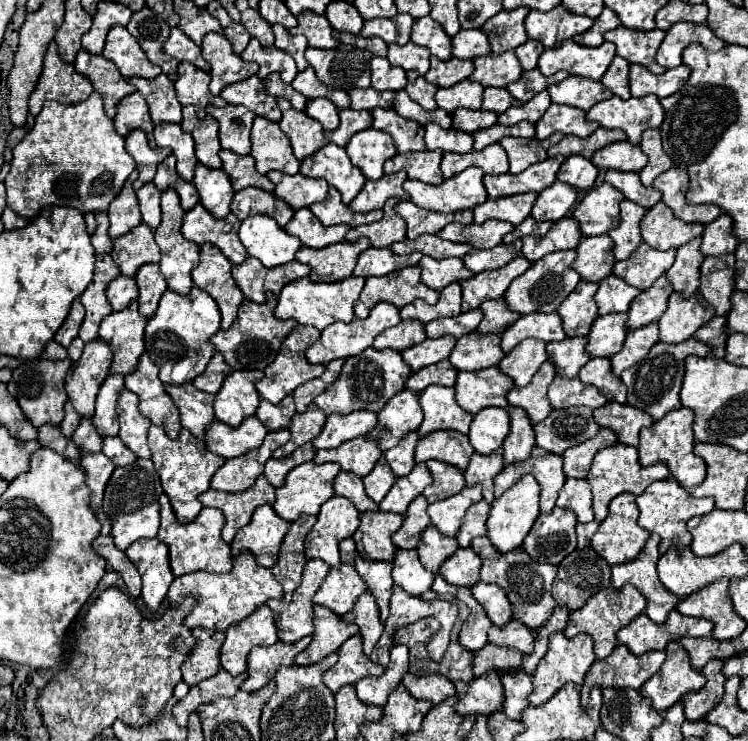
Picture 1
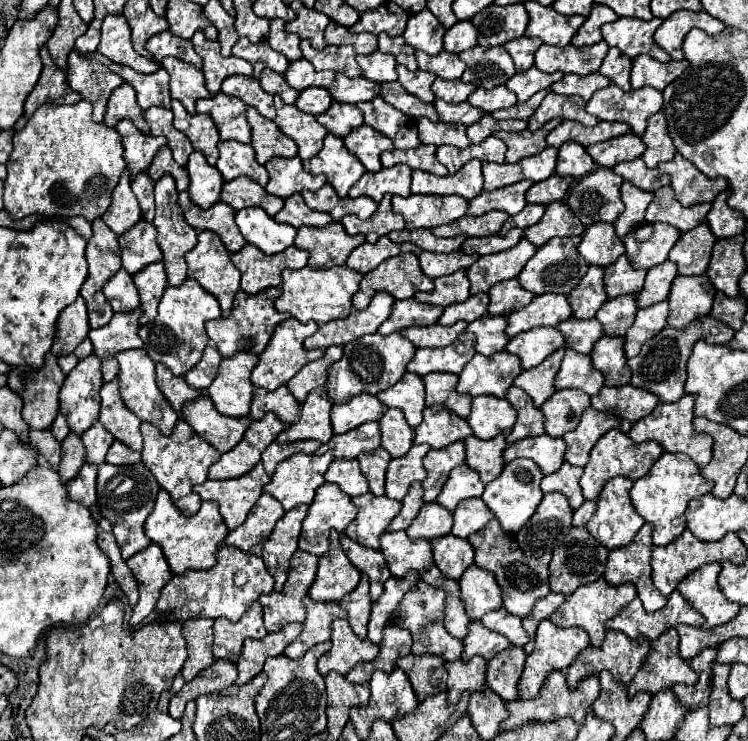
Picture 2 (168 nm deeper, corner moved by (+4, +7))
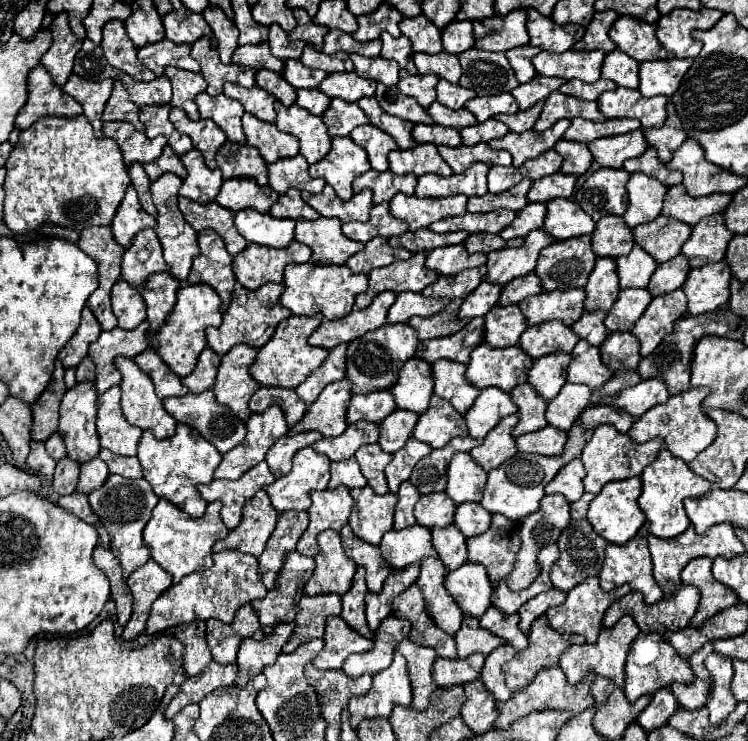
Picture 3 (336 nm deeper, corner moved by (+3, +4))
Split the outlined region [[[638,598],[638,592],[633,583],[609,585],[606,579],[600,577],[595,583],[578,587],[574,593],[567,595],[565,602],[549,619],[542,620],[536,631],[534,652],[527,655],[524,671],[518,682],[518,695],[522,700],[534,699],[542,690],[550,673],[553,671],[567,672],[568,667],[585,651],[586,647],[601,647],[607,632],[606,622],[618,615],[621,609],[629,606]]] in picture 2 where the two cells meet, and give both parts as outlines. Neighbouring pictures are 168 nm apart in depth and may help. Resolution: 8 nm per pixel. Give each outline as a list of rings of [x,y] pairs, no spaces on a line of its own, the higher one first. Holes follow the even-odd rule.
[[[600,577],[595,583],[582,585],[574,593],[567,595],[565,602],[550,615],[549,620],[562,629],[582,627],[590,637],[590,644],[593,647],[601,647],[607,632],[606,622],[613,619],[621,609],[629,606],[629,603],[636,598],[638,598],[638,592],[633,583],[614,586],[609,585],[606,579]]]
[[[549,619],[542,620],[538,624],[536,631],[536,641],[534,652],[527,655],[524,665],[524,671],[518,682],[518,695],[522,700],[534,699],[542,690],[550,673],[553,671],[567,672],[568,667],[576,661],[576,658],[589,647],[590,637],[582,627],[574,626],[572,628],[562,629],[551,623]]]

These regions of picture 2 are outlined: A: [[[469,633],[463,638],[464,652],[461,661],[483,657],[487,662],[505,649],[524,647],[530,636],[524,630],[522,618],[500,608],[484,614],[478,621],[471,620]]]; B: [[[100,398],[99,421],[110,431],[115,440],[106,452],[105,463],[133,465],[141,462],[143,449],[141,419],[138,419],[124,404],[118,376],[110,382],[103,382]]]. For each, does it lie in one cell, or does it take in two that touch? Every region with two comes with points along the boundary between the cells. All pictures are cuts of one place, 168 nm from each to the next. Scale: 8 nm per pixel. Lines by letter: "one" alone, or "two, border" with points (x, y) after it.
A: two, border (479, 619), (484, 626), (490, 630), (500, 632), (513, 645)
B: two, border (115, 440), (120, 440), (133, 450), (140, 452)

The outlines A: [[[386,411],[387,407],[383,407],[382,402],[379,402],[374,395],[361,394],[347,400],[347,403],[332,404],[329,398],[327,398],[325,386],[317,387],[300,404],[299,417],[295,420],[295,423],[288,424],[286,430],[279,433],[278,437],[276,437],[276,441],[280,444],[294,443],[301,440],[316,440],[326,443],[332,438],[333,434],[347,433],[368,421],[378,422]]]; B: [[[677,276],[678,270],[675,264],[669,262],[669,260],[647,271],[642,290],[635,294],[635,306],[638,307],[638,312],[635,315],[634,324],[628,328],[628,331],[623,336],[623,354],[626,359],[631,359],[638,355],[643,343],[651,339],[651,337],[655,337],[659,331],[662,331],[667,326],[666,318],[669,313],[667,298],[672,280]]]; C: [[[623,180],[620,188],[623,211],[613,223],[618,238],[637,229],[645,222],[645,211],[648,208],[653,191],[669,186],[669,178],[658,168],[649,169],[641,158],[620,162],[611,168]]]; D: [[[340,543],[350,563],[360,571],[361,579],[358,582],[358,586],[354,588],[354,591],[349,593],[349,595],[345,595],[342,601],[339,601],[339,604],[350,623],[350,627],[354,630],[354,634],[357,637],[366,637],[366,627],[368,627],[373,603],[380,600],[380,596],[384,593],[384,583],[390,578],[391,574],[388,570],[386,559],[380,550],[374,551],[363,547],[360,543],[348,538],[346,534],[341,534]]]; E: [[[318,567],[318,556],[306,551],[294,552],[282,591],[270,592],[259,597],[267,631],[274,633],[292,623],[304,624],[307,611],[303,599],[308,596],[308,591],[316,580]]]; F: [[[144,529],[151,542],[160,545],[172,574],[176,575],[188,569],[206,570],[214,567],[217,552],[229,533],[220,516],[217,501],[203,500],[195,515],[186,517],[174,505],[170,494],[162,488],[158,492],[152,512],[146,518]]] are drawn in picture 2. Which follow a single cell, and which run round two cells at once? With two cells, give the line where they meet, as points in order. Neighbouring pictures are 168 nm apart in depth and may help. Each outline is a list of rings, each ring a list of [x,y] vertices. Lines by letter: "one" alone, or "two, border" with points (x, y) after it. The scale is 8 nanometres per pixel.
A: two, border (333, 404), (329, 410), (330, 426), (333, 433)
B: two, border (666, 300), (664, 299), (656, 304), (638, 309)
C: two, border (623, 181), (626, 180), (633, 186), (652, 193)
D: two, border (361, 574), (363, 573), (369, 582), (369, 596), (373, 602)
E: one
F: one

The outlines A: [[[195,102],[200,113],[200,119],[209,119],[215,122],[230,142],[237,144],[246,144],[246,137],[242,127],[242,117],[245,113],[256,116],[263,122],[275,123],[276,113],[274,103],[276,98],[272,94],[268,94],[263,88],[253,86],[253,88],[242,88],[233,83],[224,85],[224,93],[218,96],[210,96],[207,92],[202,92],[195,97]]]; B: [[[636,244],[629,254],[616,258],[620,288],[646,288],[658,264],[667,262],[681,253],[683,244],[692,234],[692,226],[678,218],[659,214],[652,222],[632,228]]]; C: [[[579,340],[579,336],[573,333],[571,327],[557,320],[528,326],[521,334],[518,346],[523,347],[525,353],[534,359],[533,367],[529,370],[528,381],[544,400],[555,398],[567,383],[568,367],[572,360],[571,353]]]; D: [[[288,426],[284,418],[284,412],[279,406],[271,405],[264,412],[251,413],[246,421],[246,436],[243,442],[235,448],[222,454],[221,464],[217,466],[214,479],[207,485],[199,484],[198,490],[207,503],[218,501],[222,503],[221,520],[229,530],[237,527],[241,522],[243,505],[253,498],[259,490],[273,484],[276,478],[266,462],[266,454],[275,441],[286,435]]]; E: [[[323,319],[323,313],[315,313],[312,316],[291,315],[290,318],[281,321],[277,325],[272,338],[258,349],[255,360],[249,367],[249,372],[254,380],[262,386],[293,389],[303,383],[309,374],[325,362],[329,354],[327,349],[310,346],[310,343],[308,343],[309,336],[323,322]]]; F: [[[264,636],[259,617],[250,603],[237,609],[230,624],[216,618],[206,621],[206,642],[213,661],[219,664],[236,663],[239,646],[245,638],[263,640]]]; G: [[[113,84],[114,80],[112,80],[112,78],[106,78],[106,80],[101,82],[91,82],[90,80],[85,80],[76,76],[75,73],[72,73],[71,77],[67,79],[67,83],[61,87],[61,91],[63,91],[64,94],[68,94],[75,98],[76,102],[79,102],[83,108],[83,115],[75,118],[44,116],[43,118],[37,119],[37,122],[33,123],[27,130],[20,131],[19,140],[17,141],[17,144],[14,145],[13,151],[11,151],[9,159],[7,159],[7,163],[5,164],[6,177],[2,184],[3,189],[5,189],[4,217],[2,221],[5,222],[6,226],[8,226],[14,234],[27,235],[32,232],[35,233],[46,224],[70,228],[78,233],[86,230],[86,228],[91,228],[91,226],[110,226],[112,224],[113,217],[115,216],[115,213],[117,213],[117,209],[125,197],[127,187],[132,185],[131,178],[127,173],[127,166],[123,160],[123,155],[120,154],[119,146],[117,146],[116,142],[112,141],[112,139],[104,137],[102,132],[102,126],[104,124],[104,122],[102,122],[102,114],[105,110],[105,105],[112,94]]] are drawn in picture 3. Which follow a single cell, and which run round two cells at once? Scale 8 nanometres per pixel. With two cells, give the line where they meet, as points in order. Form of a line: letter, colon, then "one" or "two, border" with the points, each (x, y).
A: two, border (224, 92), (228, 97), (236, 99), (242, 105), (245, 112)
B: two, border (636, 244), (645, 249), (658, 263)
C: two, border (570, 353), (554, 351), (537, 357), (534, 360)
D: two, border (265, 461), (259, 461), (235, 479), (214, 479)
E: one
F: one
G: two, border (84, 115), (94, 134), (98, 138), (104, 138)

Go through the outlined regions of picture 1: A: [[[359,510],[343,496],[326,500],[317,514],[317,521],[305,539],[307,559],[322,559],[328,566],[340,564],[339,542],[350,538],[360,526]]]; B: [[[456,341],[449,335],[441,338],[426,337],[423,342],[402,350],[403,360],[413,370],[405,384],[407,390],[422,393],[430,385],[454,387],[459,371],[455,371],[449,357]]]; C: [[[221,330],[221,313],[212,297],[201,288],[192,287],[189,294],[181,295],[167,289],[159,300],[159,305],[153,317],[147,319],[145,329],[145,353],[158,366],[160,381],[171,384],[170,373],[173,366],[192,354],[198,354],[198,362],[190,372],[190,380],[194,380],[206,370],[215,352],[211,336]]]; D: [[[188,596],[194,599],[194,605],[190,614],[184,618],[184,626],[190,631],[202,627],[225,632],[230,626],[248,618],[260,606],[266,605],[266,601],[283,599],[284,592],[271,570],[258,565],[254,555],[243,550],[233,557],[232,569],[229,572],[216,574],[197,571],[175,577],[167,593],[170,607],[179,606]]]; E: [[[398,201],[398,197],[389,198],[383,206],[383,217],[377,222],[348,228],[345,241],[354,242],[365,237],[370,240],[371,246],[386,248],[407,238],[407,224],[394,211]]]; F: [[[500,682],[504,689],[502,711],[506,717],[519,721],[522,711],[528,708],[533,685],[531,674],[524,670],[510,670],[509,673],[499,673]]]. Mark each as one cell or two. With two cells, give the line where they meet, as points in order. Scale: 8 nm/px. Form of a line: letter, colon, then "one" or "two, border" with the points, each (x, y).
A: one
B: two, border (448, 359), (441, 359), (413, 372)
C: one
D: one
E: one
F: one

